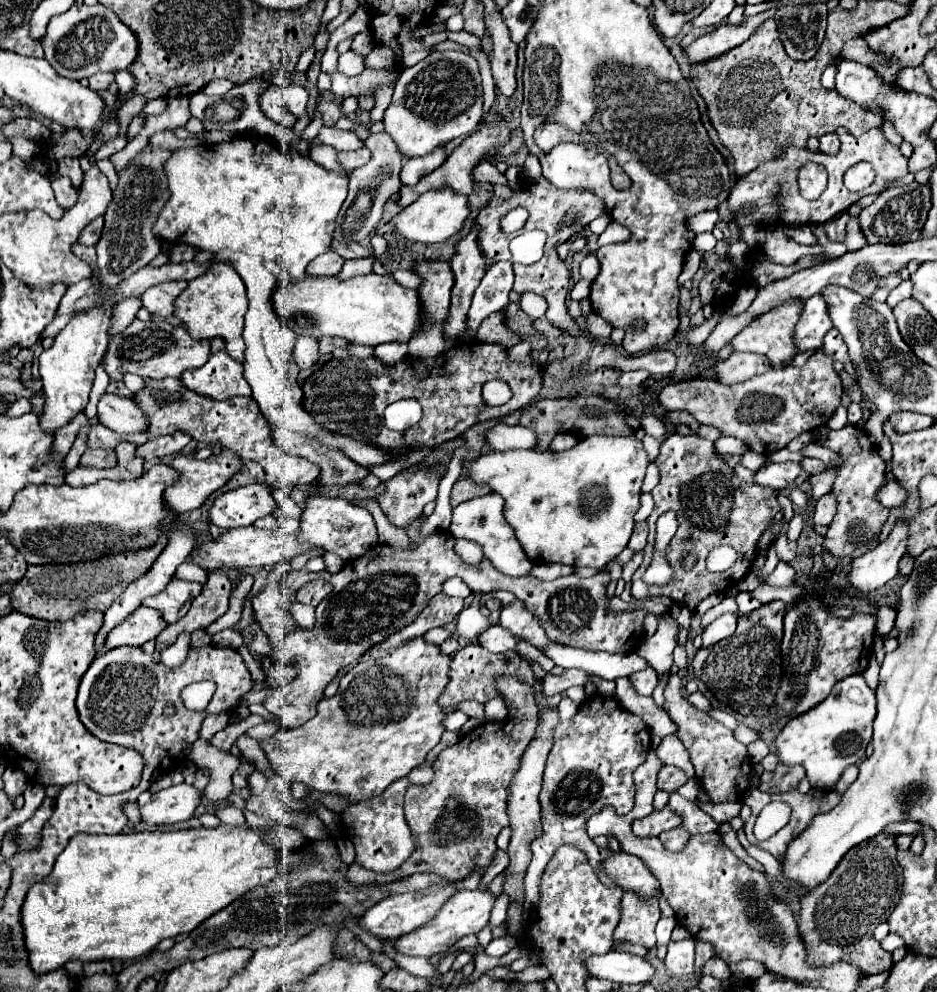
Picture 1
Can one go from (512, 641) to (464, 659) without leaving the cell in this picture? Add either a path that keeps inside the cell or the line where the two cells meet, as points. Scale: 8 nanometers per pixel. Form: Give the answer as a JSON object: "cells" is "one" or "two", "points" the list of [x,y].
{"cells":"two","points":[[478,643],[483,648],[487,648],[487,650],[489,650],[489,652],[492,652],[493,654],[502,654],[515,651]]}

